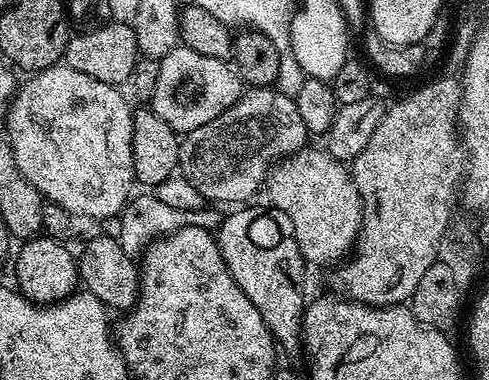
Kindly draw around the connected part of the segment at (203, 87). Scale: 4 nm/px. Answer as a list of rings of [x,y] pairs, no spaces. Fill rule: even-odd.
[[[184,45],[171,49],[156,67],[151,109],[178,133],[188,133],[199,129],[199,125],[215,121],[243,94],[241,77],[226,60],[203,57],[203,53],[195,53],[195,49]]]

